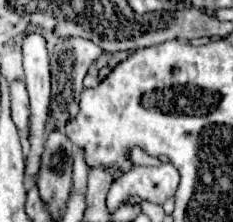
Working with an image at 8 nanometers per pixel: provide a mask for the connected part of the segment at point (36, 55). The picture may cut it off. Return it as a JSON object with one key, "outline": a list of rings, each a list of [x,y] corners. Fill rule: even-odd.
{"outline":[[[27,32],[23,38],[23,70],[25,70],[25,84],[27,92],[31,98],[31,126],[29,126],[29,158],[27,158],[27,172],[37,174],[39,172],[39,156],[43,152],[43,142],[45,142],[45,122],[49,118],[49,54],[47,54],[47,42],[43,34],[37,32]]]}

